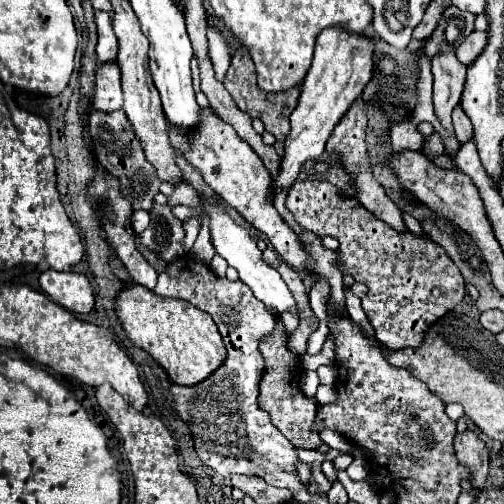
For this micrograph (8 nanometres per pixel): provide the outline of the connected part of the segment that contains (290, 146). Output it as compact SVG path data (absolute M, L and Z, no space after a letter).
M341 26L327 28L317 36L313 64L303 80L297 108L291 114L291 132L285 140L285 158L281 160L281 172L273 182L273 192L277 188L291 188L291 184L299 176L303 162L317 160L325 152L325 144L333 128L359 98L373 76L373 54L375 46L371 38L347 32Z

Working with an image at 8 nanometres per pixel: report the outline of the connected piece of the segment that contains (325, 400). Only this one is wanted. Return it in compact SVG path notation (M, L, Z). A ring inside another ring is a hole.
M319 384L319 388L317 388L317 394L315 394L315 398L317 398L317 402L319 404L329 404L329 402L335 402L335 388L333 386L325 386L325 384Z

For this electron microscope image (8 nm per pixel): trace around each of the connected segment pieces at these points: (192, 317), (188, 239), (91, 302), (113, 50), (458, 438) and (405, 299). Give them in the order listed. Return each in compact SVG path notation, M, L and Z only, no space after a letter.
M135 284L119 292L117 316L131 342L149 352L165 368L173 384L199 384L209 378L227 358L227 348L211 316L199 312L199 308L191 308L183 300L161 298Z
M193 218L193 220L188 220L183 224L185 230L185 238L183 241L184 249L187 252L191 252L195 240L197 240L197 234L199 234L199 222Z
M47 270L39 278L41 290L59 306L75 314L87 314L95 306L95 294L85 274Z
M95 12L95 22L97 22L97 32L99 32L99 44L97 44L97 62L115 62L119 48L117 48L117 38L111 26L111 18L107 12Z
M473 432L455 434L455 454L461 464L467 464L473 474L473 488L483 488L489 474L489 450L485 442Z
M329 182L303 186L303 198L287 198L287 208L295 220L317 236L333 236L341 242L341 272L363 282L369 292L363 298L363 310L371 320L375 338L389 350L417 348L429 326L451 312L465 296L465 282L451 258L429 238L417 238L411 232L395 232L379 218L371 216L359 200L339 196L339 188Z

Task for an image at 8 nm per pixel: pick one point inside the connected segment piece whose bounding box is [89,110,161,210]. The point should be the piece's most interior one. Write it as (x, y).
(118, 152)

